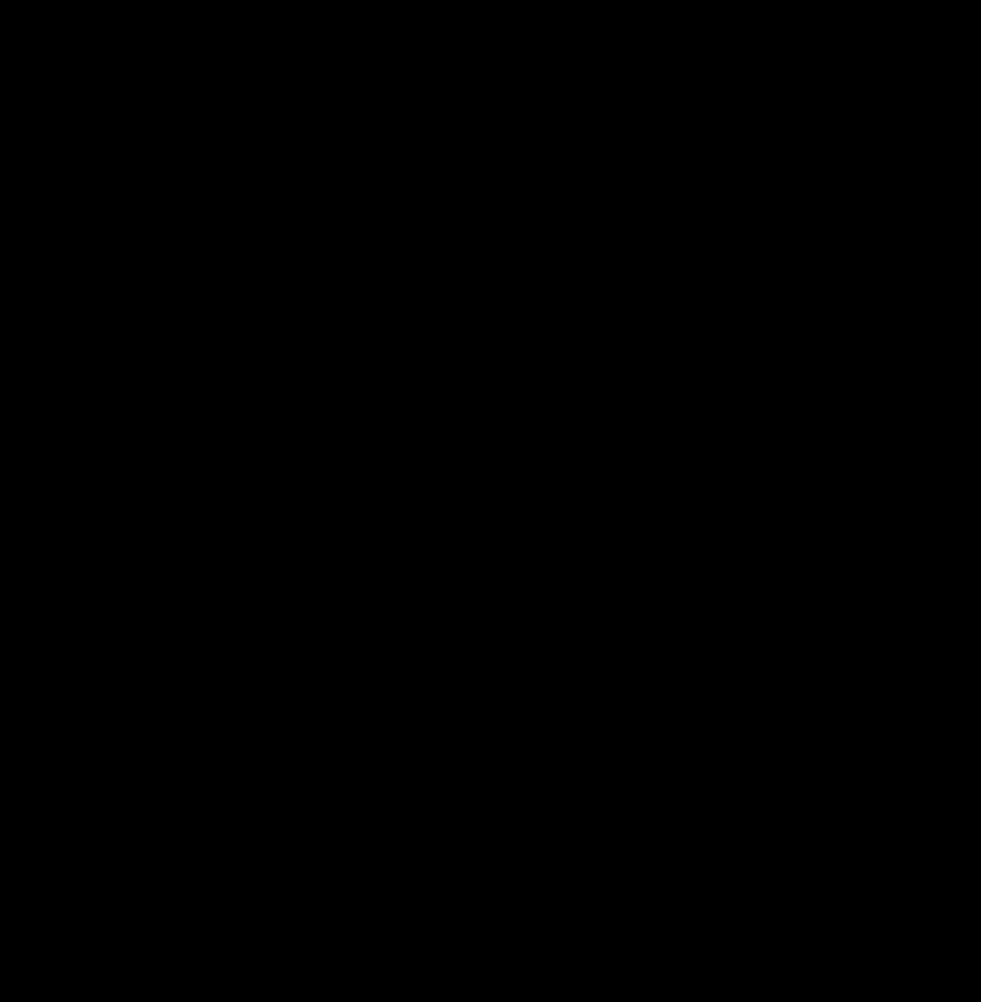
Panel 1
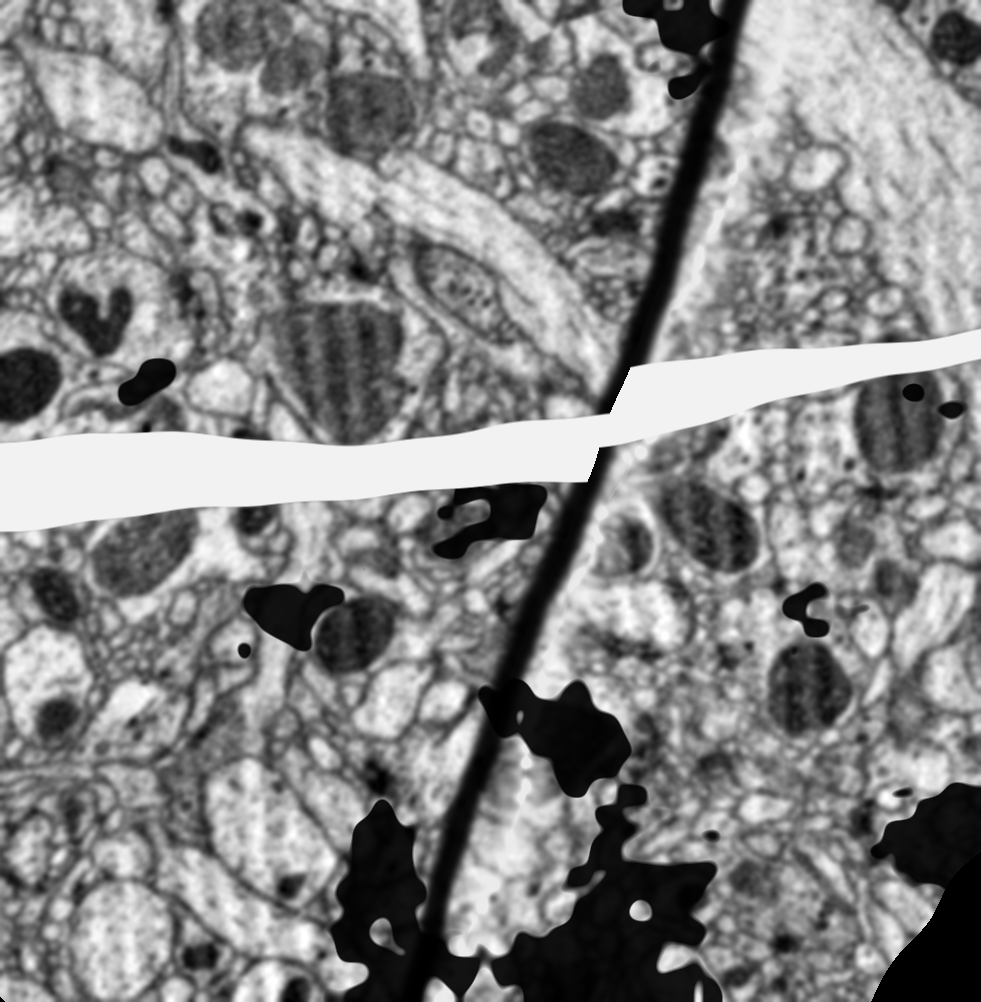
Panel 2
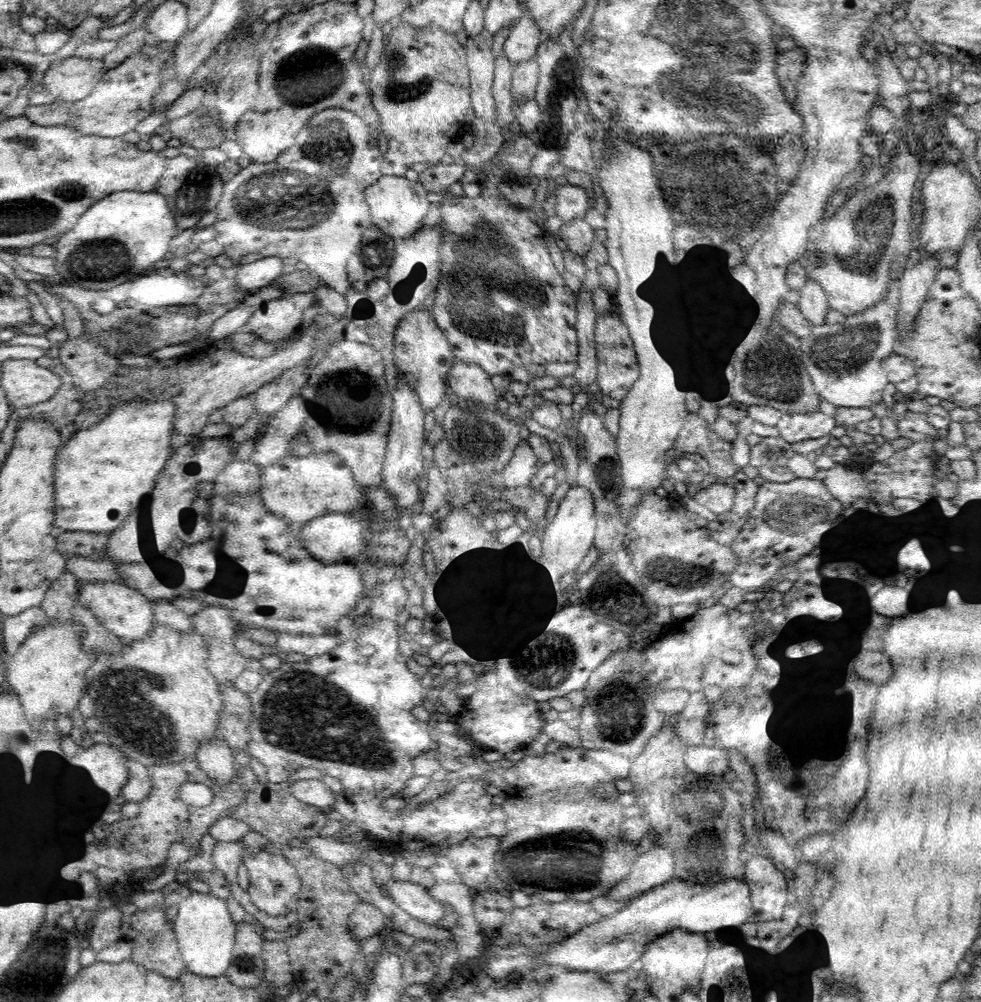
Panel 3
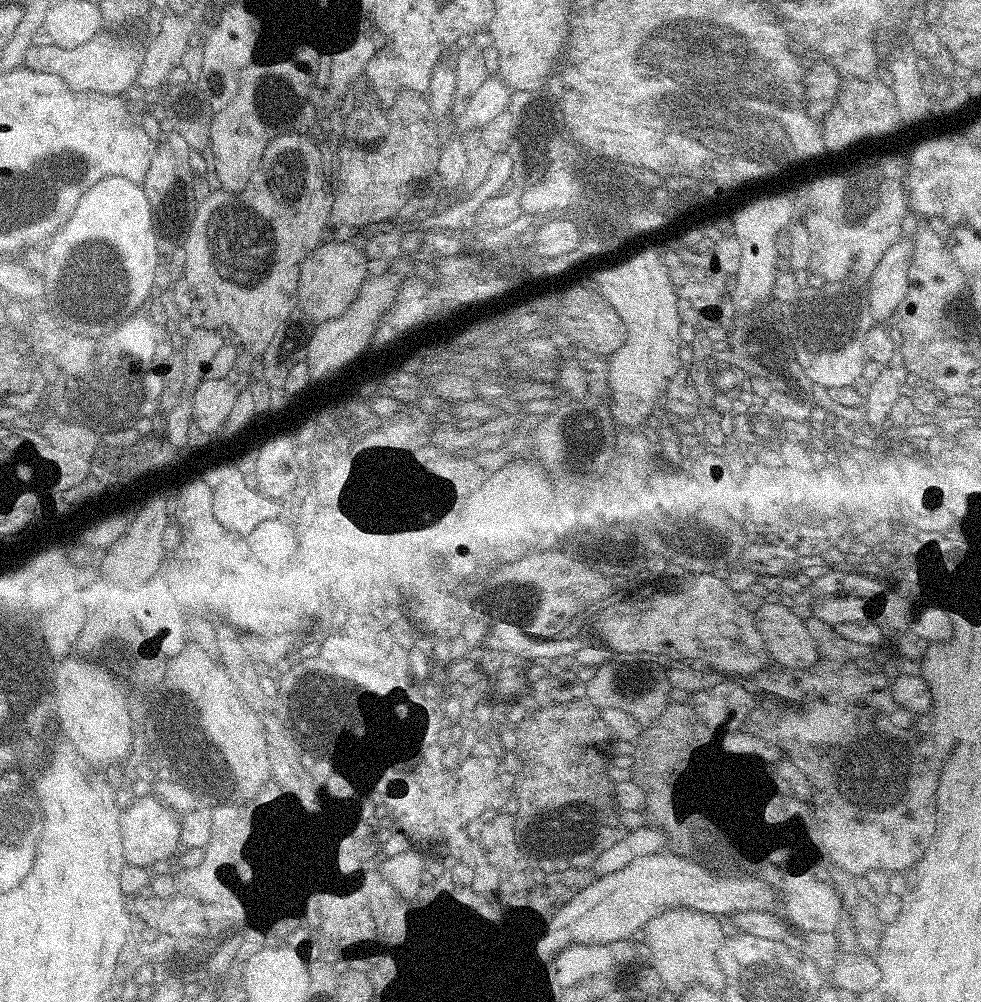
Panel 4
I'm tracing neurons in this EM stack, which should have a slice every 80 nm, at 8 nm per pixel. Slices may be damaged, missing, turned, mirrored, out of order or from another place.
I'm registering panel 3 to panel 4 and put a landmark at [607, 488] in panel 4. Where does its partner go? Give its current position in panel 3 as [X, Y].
[627, 532]

